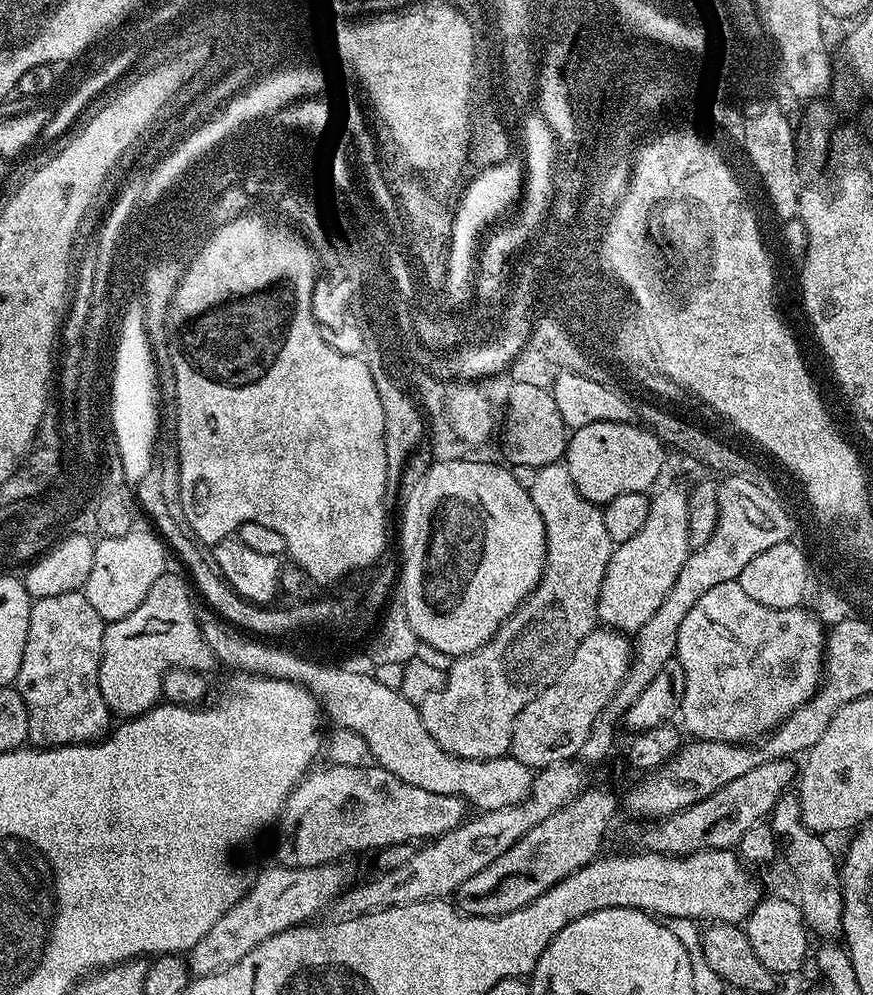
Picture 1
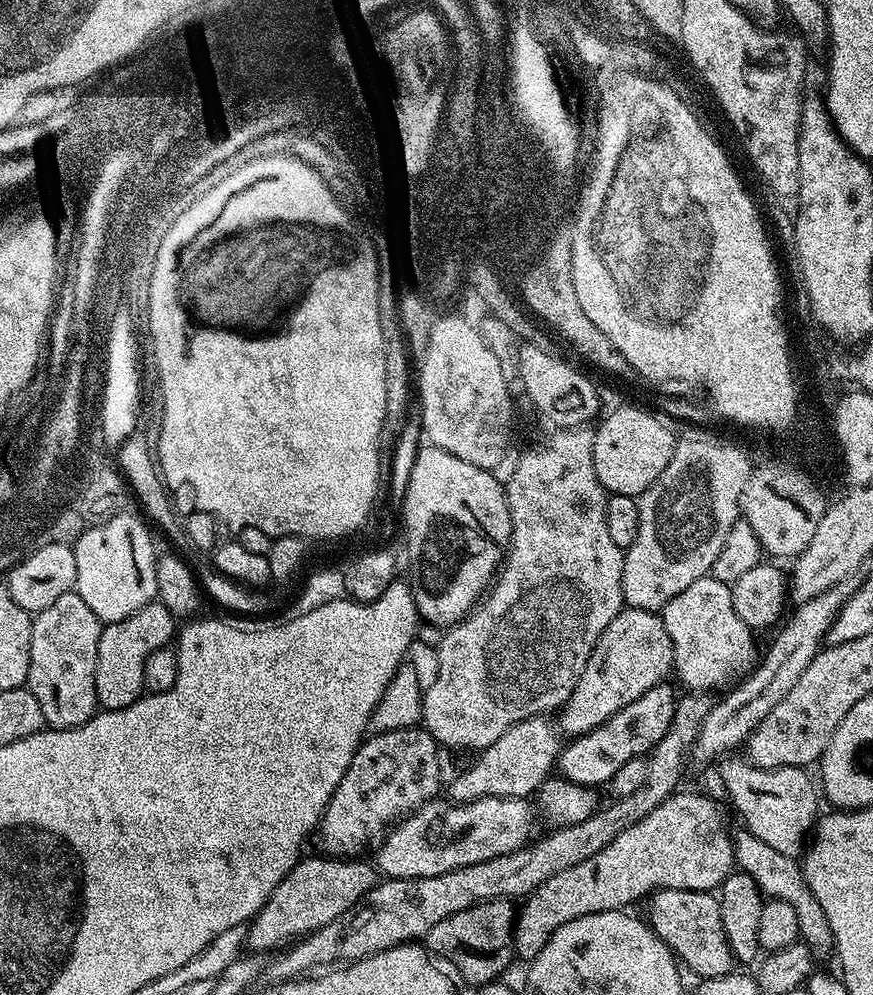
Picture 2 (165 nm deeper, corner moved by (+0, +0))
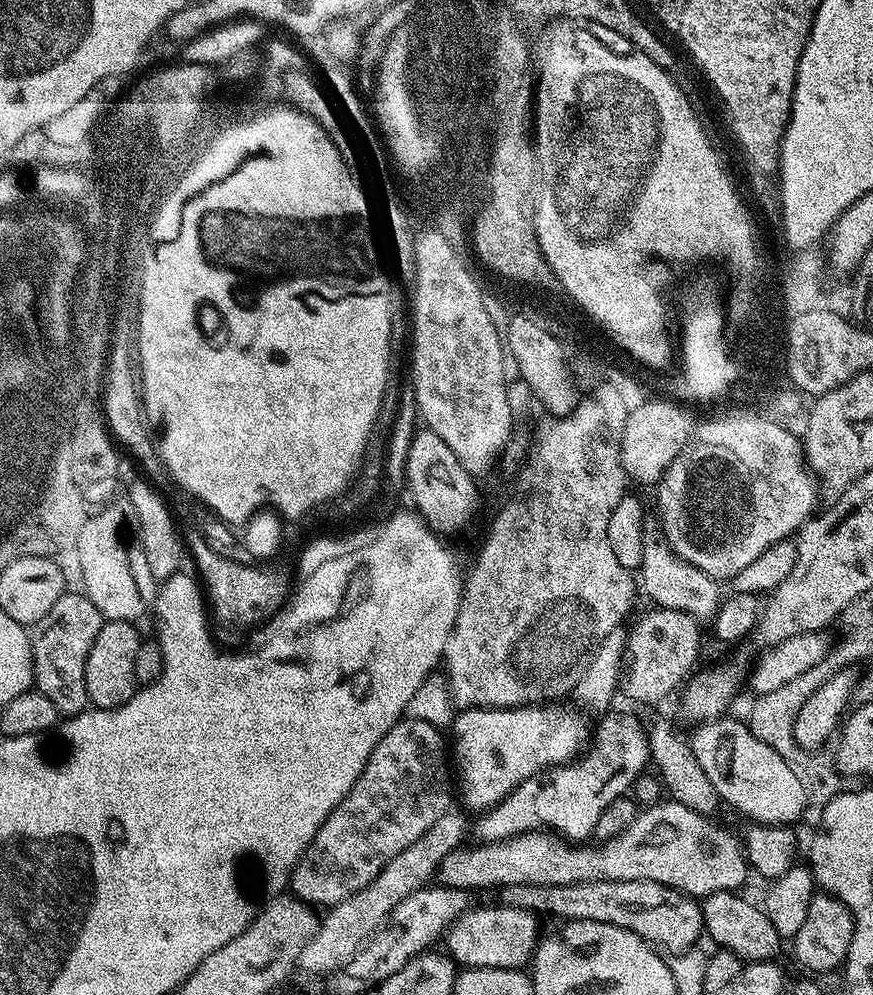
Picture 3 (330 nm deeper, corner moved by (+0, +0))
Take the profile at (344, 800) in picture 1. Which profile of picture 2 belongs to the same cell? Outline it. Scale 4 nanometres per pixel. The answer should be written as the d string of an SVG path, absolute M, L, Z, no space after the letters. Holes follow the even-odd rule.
M487 796L465 804L444 798L429 800L379 841L375 867L394 880L434 878L462 866L474 866L474 862L516 852L529 843L532 808L534 812L533 801L522 796Z

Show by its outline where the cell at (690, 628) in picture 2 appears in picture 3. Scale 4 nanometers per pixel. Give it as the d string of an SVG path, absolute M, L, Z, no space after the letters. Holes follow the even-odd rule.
M645 539L644 549L641 550L642 566L638 570L638 588L653 601L653 605L670 610L682 610L700 622L708 622L715 617L716 609L722 603L720 596L721 585L713 577L706 575L698 566L678 558L670 550L670 546L662 539Z

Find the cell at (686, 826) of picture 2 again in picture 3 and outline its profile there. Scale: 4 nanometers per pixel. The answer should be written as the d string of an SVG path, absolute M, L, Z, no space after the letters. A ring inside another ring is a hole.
M476 908L459 916L446 933L447 955L464 968L523 969L531 961L541 939L537 913L522 908Z

